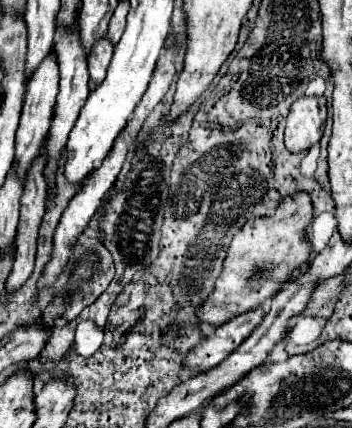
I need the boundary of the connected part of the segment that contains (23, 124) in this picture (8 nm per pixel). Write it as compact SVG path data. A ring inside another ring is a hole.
M52 50L44 56L44 60L40 62L40 66L34 70L30 82L28 82L28 92L26 92L26 100L24 100L24 110L22 110L22 118L20 118L20 128L16 134L16 172L18 176L24 180L26 170L30 166L30 162L38 156L38 150L50 130L50 118L52 118L52 110L54 110L54 98L58 96L58 58L52 54Z

